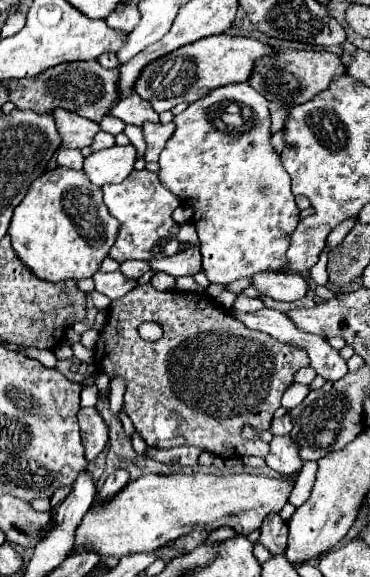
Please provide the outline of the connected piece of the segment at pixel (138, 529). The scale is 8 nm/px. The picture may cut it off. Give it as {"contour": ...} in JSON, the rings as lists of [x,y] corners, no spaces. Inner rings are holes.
{"contour":[[[144,474],[136,482],[128,482],[116,496],[112,496],[106,502],[100,502],[92,506],[82,522],[76,528],[74,534],[74,550],[86,550],[86,552],[96,552],[100,560],[106,558],[122,558],[130,556],[136,552],[148,552],[156,550],[162,544],[170,540],[168,534],[188,534],[188,530],[194,530],[196,526],[206,526],[206,528],[220,528],[220,526],[230,526],[240,534],[240,522],[248,530],[256,530],[266,514],[270,512],[280,512],[282,506],[288,502],[290,490],[294,482],[282,478],[266,478],[266,476],[252,476],[252,474],[228,474],[228,476],[216,476],[216,474],[168,474],[168,476],[158,476],[158,474]]]}

